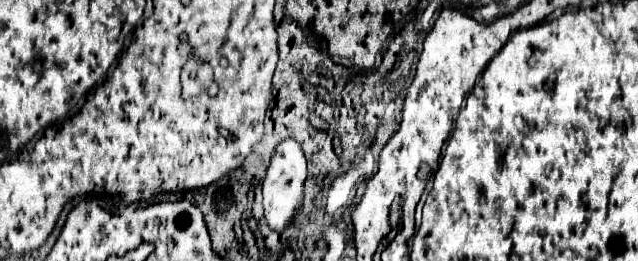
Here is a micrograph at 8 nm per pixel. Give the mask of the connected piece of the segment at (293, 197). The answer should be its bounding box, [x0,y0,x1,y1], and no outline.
[263,140,307,232]

